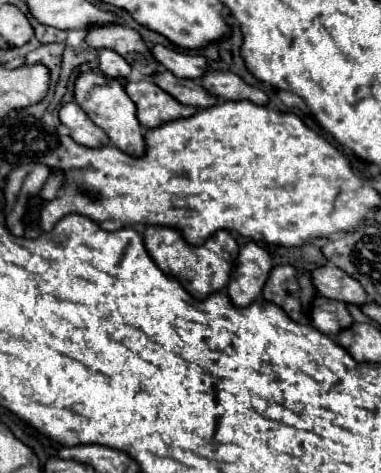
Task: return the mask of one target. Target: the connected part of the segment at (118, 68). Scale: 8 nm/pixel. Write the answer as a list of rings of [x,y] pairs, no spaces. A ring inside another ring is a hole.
[[[100,49],[98,51],[98,67],[104,75],[114,77],[114,79],[126,79],[130,73],[130,65],[126,63],[126,59],[120,57],[112,49]]]

